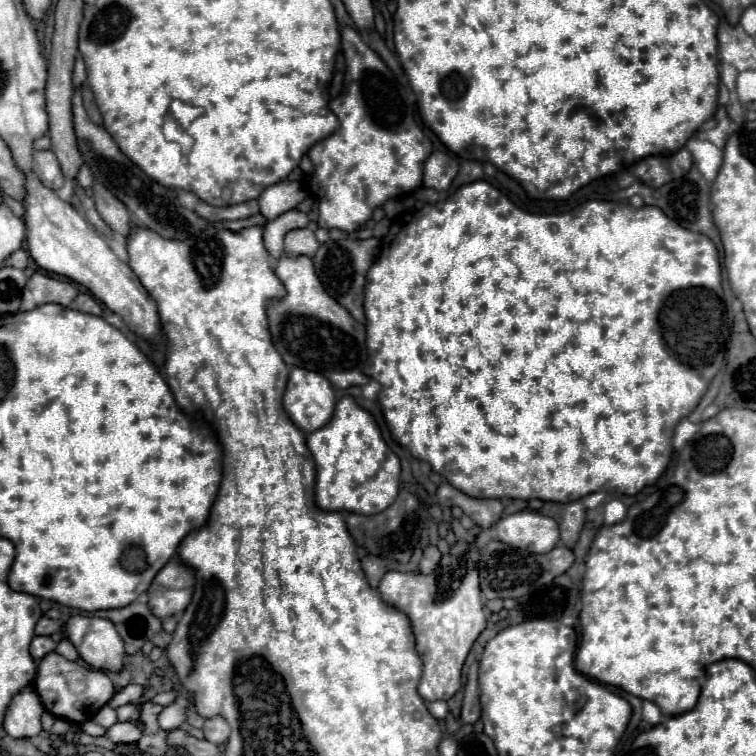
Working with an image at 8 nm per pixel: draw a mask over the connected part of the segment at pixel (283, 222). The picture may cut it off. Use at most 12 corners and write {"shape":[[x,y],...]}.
{"shape":[[288,211],[264,225],[264,247],[284,255],[284,235],[308,225],[306,213]]}

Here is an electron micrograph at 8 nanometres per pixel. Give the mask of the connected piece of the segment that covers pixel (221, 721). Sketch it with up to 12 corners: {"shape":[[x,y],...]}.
{"shape":[[220,715],[206,719],[204,737],[222,745],[230,725]]}

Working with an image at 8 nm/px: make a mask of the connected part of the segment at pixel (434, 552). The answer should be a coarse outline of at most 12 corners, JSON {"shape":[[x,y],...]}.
{"shape":[[428,545],[420,561],[420,571],[430,573],[440,563],[438,547]]}

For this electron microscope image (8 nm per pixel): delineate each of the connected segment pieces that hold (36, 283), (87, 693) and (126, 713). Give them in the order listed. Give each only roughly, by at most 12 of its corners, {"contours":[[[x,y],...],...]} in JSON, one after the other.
{"contours":[[[34,273],[22,293],[20,311],[44,303],[68,307],[78,287]],[[40,661],[34,685],[52,715],[82,721],[114,695],[106,671]],[[140,705],[116,709],[120,721],[138,721]]]}

